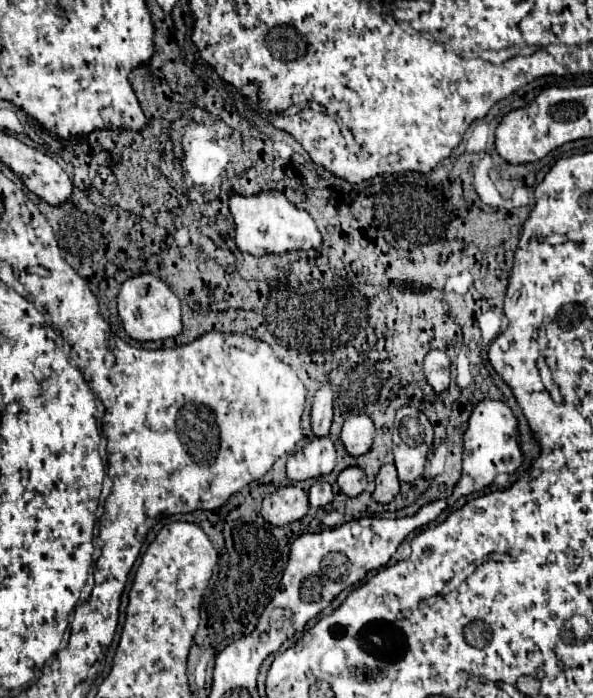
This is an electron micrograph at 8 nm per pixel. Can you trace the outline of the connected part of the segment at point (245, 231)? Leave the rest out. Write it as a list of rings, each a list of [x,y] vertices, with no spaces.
[[[279,191],[257,193],[251,197],[233,195],[229,199],[229,209],[235,219],[235,243],[245,253],[265,255],[265,253],[285,253],[291,249],[321,247],[321,233],[317,231],[317,225],[311,219],[311,215],[291,205],[287,197]]]

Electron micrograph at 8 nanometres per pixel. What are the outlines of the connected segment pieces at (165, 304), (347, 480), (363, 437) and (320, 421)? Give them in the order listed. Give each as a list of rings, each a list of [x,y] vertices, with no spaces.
[[[141,273],[127,279],[117,295],[117,311],[127,335],[135,341],[163,341],[183,331],[181,297],[155,273]]]
[[[347,467],[339,473],[337,485],[341,487],[341,491],[345,495],[357,497],[359,493],[363,493],[367,489],[367,475],[361,467]]]
[[[351,415],[345,419],[341,429],[341,441],[349,455],[363,455],[369,451],[375,435],[373,421],[367,415]]]
[[[323,383],[313,399],[313,411],[311,411],[313,433],[317,437],[327,435],[331,421],[333,421],[333,393],[331,393],[329,383]]]

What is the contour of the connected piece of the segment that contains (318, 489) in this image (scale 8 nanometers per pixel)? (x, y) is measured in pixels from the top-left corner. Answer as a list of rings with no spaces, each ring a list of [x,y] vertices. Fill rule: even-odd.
[[[315,481],[309,489],[309,505],[311,507],[325,507],[333,501],[333,489],[327,481]]]

